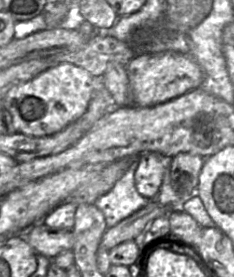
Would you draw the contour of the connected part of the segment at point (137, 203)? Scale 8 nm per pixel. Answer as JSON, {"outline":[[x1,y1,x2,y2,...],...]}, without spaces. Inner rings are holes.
{"outline":[[134,158,134,162,114,187,95,201,95,205,105,217,108,228,117,225,151,202,151,199,140,195,135,187,134,175,137,166,138,158]]}

